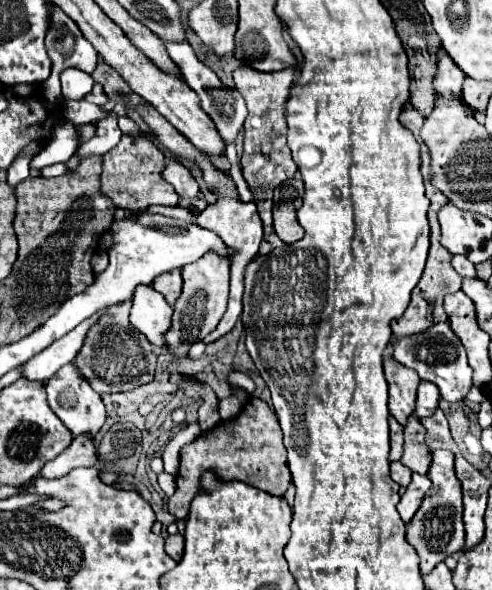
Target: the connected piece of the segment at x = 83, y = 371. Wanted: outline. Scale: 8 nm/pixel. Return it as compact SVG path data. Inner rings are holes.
M131 301L113 305L99 317L99 321L89 329L85 337L85 345L81 353L73 359L77 373L89 381L89 385L99 393L119 393L119 391L133 391L139 385L151 383L155 377L157 353L153 345L129 323L129 309Z

